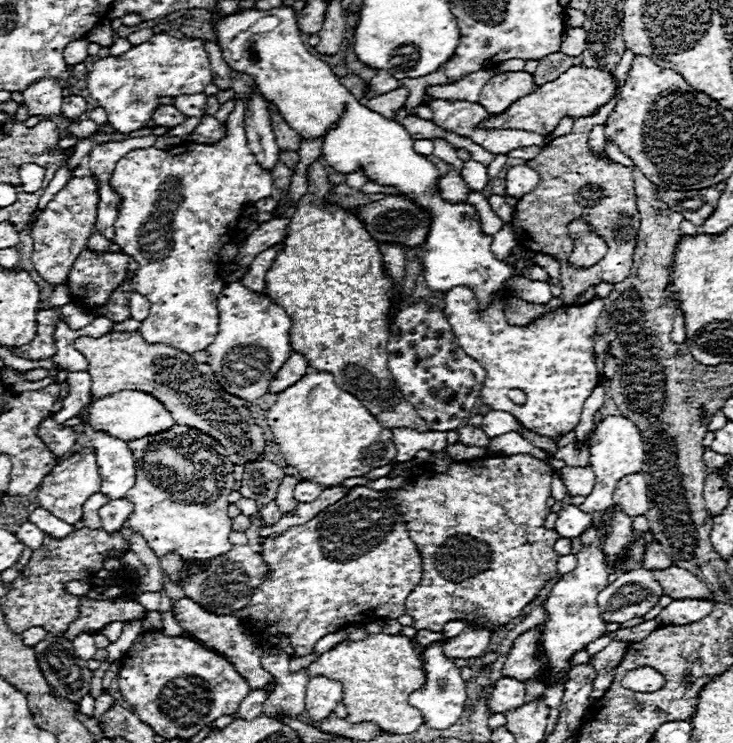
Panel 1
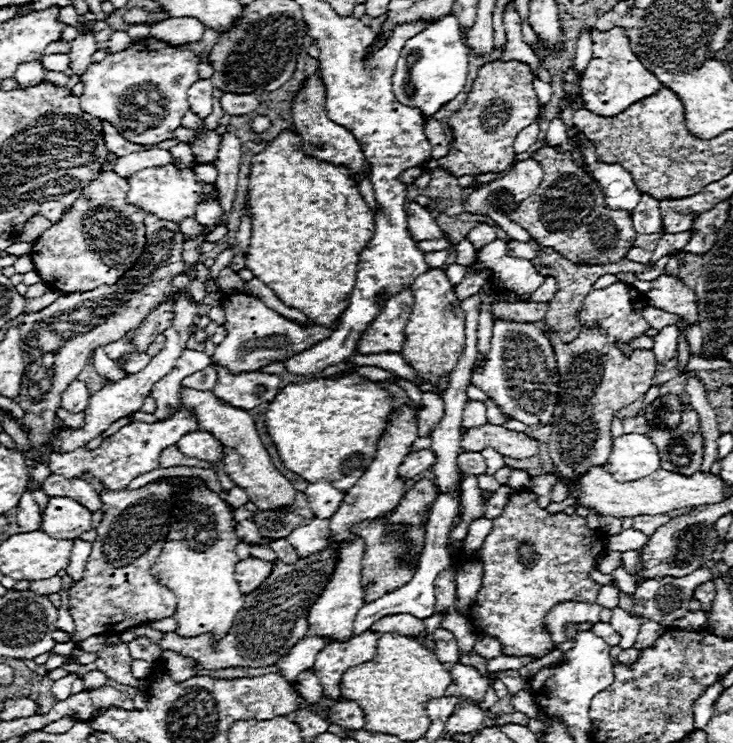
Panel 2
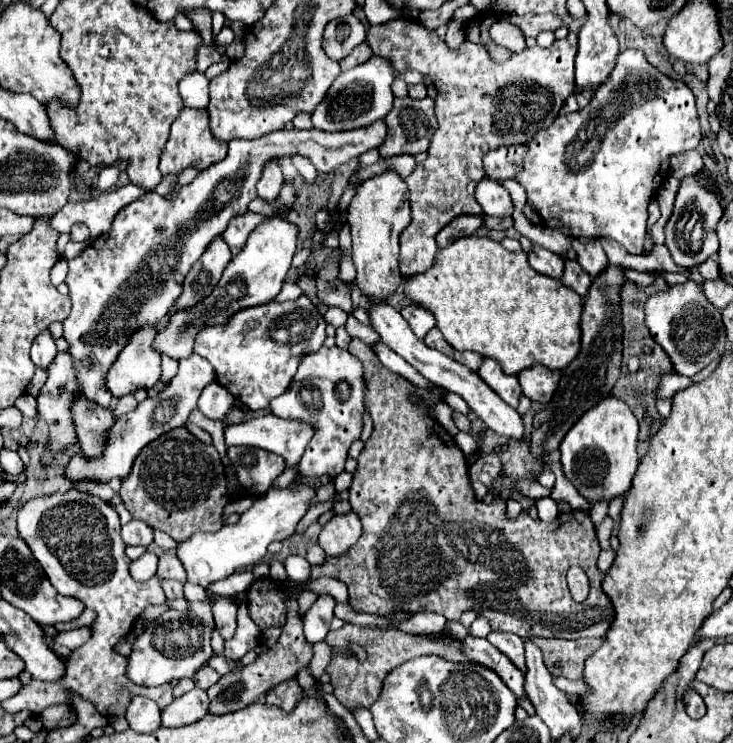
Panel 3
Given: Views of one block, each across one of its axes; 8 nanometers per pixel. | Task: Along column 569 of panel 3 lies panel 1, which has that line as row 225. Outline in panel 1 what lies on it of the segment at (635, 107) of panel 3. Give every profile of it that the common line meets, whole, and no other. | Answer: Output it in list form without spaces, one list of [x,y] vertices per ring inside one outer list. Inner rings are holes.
[[[238,98],[234,110],[226,118],[226,136],[216,144],[196,144],[184,142],[172,150],[158,148],[136,148],[124,154],[114,172],[110,186],[122,196],[120,214],[114,224],[114,242],[122,248],[124,254],[134,256],[138,260],[138,276],[134,282],[122,282],[112,294],[110,300],[92,314],[95,317],[104,316],[112,322],[124,322],[130,318],[128,298],[132,292],[142,294],[150,302],[150,314],[142,320],[138,332],[148,344],[168,344],[186,354],[194,354],[210,346],[218,332],[218,308],[216,300],[224,288],[220,278],[220,260],[218,252],[224,244],[228,244],[236,234],[236,224],[246,206],[270,196],[272,192],[272,174],[266,172],[254,158],[248,148],[248,138],[244,130],[248,100]]]

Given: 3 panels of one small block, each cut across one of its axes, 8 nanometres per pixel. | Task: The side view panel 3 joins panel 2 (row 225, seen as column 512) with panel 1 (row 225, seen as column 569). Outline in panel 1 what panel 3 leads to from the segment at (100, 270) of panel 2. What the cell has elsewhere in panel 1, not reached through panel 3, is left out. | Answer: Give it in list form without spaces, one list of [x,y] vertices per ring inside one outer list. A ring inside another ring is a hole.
[[[92,176],[71,178],[34,220],[34,226],[32,226],[34,270],[40,274],[40,278],[44,278],[52,286],[66,284],[68,272],[74,266],[74,260],[80,256],[82,248],[86,248],[90,234],[96,230],[96,214],[98,214],[96,188],[98,184]]]

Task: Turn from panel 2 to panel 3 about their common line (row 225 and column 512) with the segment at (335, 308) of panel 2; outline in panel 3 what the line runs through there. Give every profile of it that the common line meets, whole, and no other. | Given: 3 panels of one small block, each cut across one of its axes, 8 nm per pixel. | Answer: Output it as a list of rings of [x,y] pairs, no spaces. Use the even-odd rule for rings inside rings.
[[[484,236],[458,238],[446,248],[440,248],[432,270],[406,278],[404,296],[434,314],[438,330],[452,348],[472,350],[486,358],[494,358],[506,374],[518,374],[532,364],[542,364],[550,370],[564,370],[580,350],[582,298],[562,282],[536,274],[522,250],[508,252],[500,242]]]

